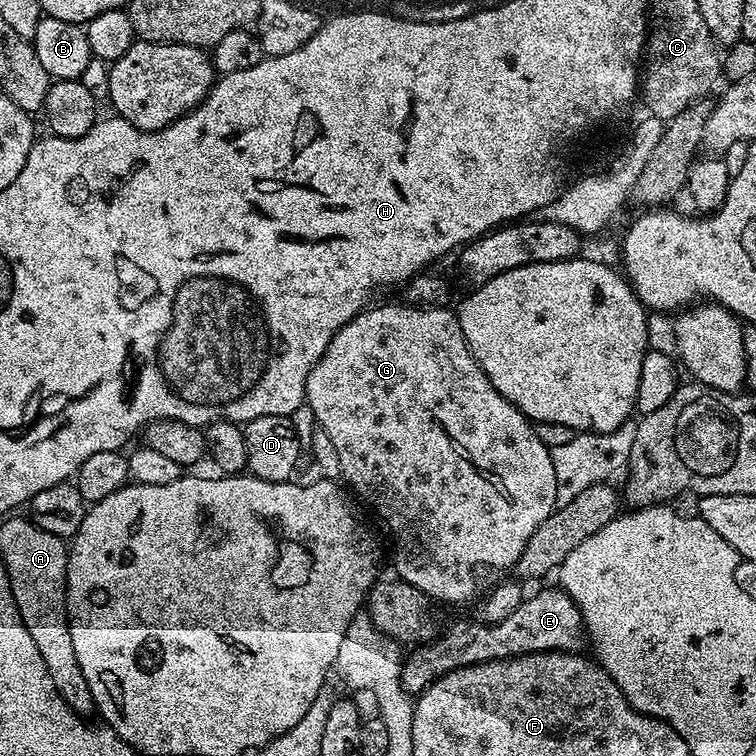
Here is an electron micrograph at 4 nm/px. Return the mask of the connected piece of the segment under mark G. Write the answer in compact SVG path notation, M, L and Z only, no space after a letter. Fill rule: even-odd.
M403 302L384 304L381 308L365 308L334 334L330 346L326 346L322 358L310 370L304 387L304 398L306 405L314 412L318 427L330 436L338 450L341 477L348 479L349 486L388 523L396 539L395 575L433 601L436 599L445 600L448 604L464 604L476 592L476 568L511 569L522 550L526 550L534 530L538 530L538 526L542 526L542 522L546 522L546 518L550 518L550 514L556 511L558 499L549 448L538 442L533 421L510 402L506 402L498 390L494 390L490 378L486 378L482 366L468 349L459 315L455 311L448 311L447 307L417 308Z

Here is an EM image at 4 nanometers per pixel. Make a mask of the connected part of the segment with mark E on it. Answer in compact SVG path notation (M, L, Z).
M559 586L544 588L533 596L531 593L518 606L518 610L510 614L510 618L502 618L502 622L497 624L473 620L454 621L448 633L444 632L428 643L413 647L404 656L400 678L405 693L425 692L435 680L456 668L485 664L491 660L509 660L531 652L579 653L583 649L580 647L586 644L582 614Z

